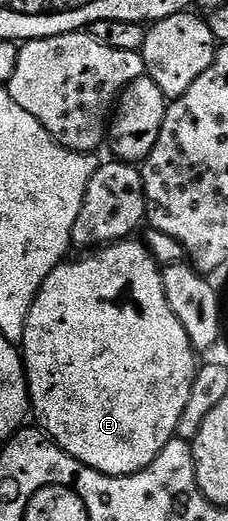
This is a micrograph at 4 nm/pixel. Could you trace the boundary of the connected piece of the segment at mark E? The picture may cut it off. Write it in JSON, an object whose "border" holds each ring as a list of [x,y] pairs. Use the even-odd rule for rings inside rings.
{"border":[[[144,241],[114,242],[111,246],[102,246],[86,253],[78,262],[69,261],[62,261],[47,276],[47,280],[43,280],[35,296],[35,304],[31,304],[31,312],[25,321],[25,335],[19,343],[25,364],[25,380],[29,383],[31,414],[32,417],[37,417],[36,425],[53,439],[60,450],[67,452],[87,468],[112,478],[131,476],[135,472],[143,472],[143,468],[152,464],[155,456],[159,456],[159,452],[163,452],[163,448],[167,448],[167,444],[177,437],[179,416],[183,416],[183,408],[187,408],[187,400],[191,400],[191,384],[199,369],[198,355],[183,324],[179,324],[175,312],[171,312],[171,304],[167,304],[161,279],[162,267],[149,255]]]}

